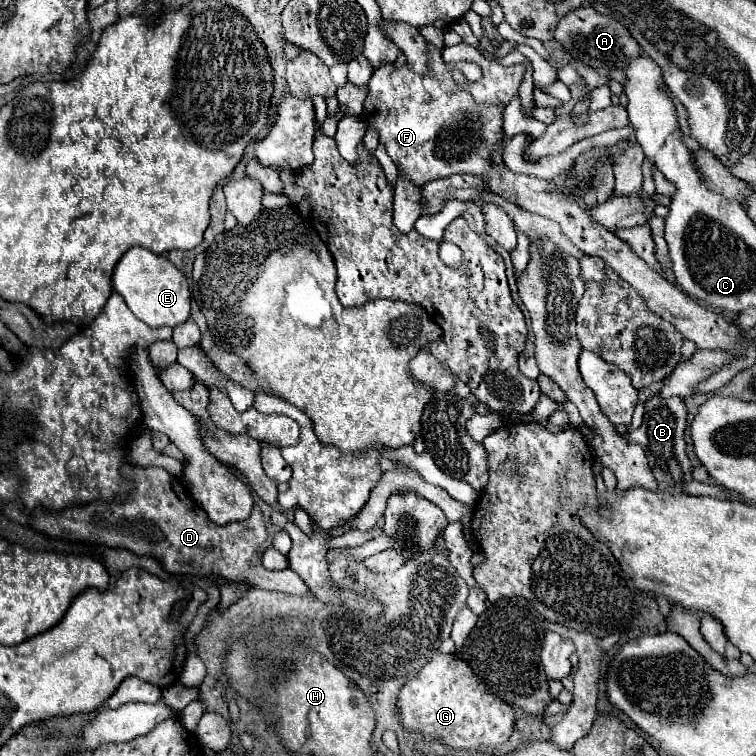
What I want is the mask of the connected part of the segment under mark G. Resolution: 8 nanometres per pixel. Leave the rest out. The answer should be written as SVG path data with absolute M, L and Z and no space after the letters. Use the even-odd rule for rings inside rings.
M436 652L432 660L404 684L398 708L404 728L420 730L428 738L440 738L454 750L494 748L510 738L516 720L512 708L498 700L464 660L442 652Z

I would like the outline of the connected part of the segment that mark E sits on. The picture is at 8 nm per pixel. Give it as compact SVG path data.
M130 248L118 262L112 276L114 290L124 298L128 308L138 320L150 328L178 326L190 318L190 290L188 280L180 268L176 268L166 256L158 256L148 248Z

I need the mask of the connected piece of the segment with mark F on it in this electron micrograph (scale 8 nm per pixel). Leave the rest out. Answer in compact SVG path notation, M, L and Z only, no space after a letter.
M430 42L426 48L428 74L416 74L394 64L374 70L368 82L364 116L378 128L380 142L396 166L418 186L452 174L488 174L490 158L502 150L504 106L476 102L470 92L452 80L456 62L444 62L442 52Z

